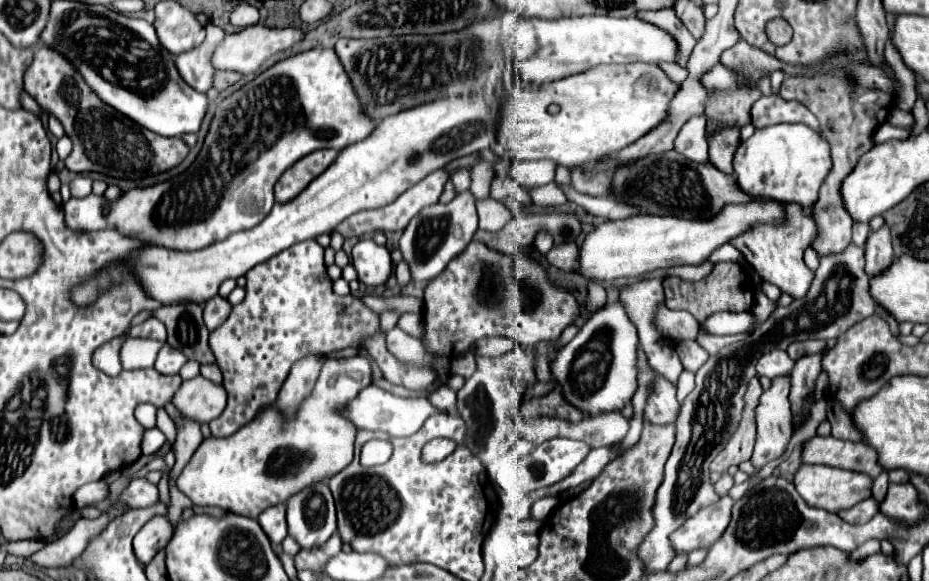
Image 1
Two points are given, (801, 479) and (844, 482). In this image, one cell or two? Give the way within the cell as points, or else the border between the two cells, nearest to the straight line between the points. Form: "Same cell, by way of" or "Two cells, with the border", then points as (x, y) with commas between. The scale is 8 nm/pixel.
Same cell, by way of (824, 486)

